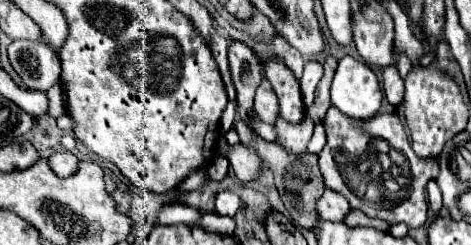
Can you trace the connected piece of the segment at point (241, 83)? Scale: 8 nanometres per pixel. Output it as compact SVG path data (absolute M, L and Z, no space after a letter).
M239 40L229 42L229 68L233 84L237 88L239 118L245 120L249 126L253 124L251 98L255 96L255 82L261 82L263 78L259 66L261 66L259 56L245 42Z

